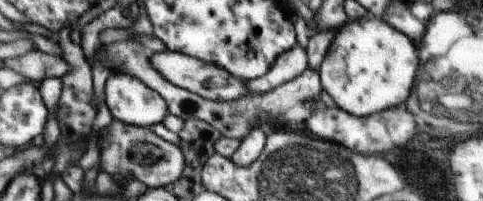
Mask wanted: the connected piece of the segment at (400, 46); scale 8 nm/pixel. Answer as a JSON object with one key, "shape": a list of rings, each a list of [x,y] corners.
{"shape":[[[365,16],[356,21],[347,20],[345,24],[337,28],[337,32],[333,35],[324,52],[323,60],[317,72],[322,90],[331,96],[337,107],[347,111],[350,115],[364,117],[403,104],[409,96],[411,86],[413,86],[417,66],[419,66],[419,62],[417,62],[415,48],[411,44],[410,38],[407,38],[396,28],[389,26],[383,19]]]}

